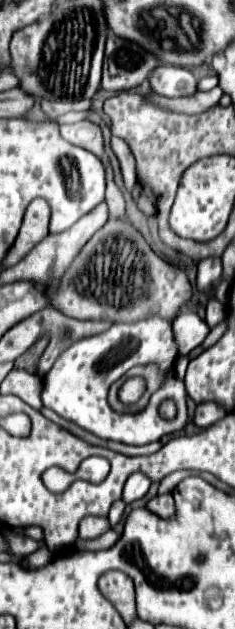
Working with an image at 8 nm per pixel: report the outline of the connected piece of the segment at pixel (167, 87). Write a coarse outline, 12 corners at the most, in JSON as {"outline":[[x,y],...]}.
{"outline":[[157,66],[149,84],[167,98],[197,92],[197,78],[177,66]]}

